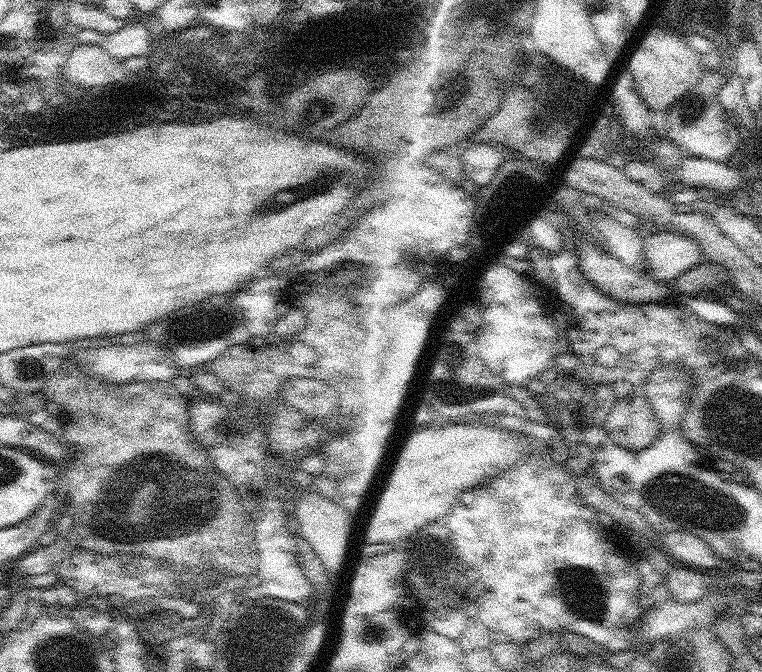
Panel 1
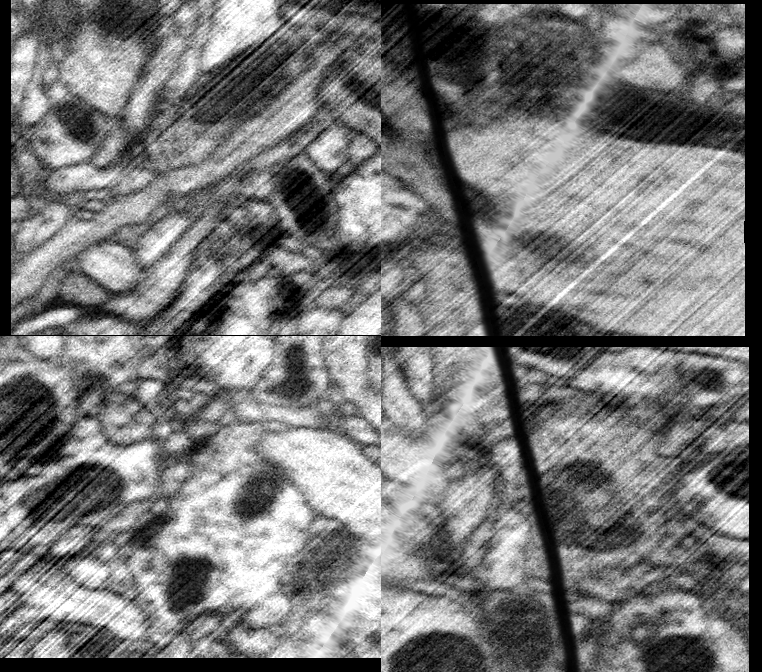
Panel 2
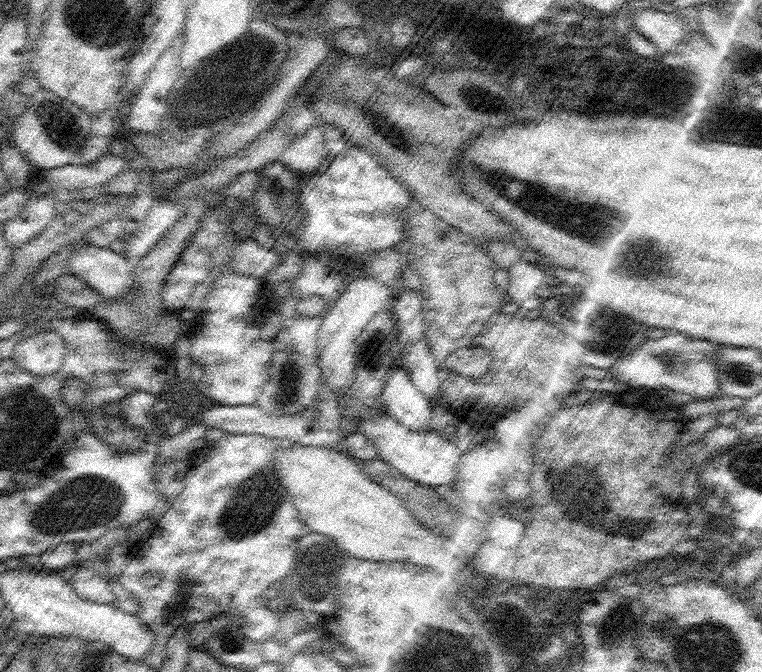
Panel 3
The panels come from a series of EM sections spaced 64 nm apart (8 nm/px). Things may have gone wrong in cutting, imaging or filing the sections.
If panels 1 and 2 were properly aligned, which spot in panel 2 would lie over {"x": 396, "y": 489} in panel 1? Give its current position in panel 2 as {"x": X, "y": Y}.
{"x": 358, "y": 488}

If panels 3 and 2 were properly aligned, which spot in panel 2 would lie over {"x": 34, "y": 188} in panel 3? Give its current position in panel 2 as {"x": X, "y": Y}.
{"x": 51, "y": 188}

